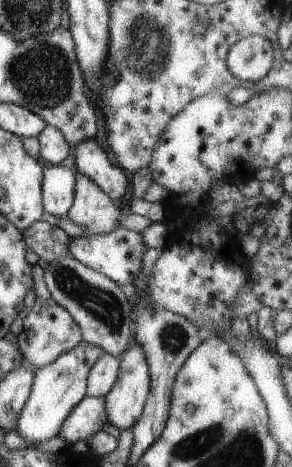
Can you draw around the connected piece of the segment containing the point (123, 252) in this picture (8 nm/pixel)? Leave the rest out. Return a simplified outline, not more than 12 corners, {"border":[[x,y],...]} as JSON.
{"border":[[117,227],[69,239],[68,255],[123,286],[146,251],[140,232]]}

